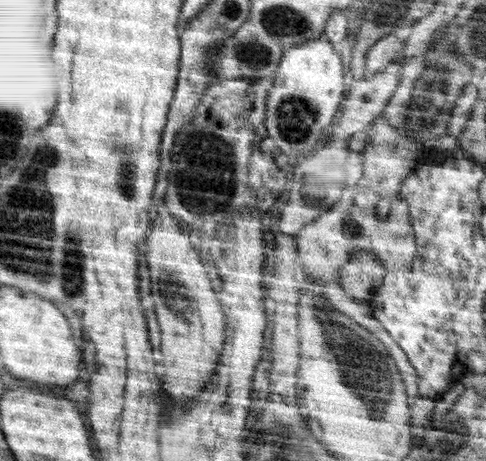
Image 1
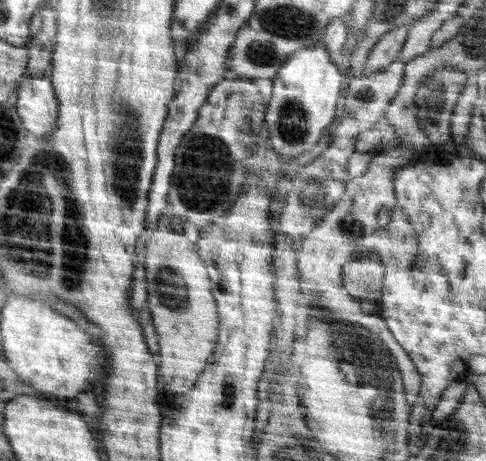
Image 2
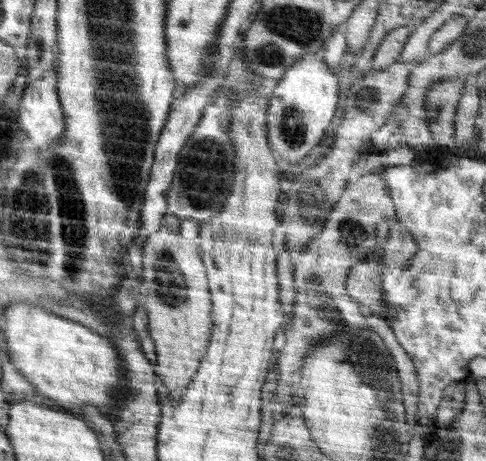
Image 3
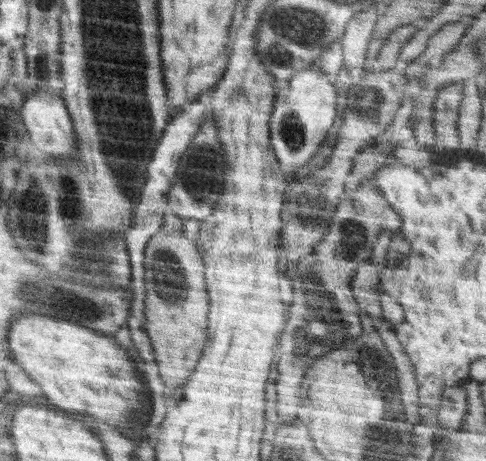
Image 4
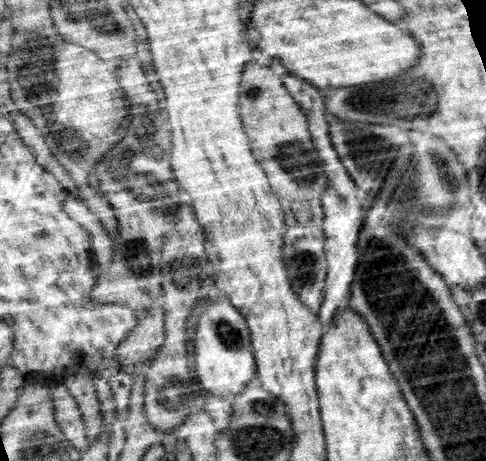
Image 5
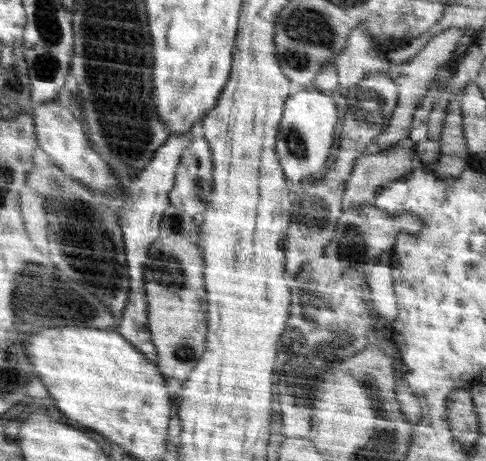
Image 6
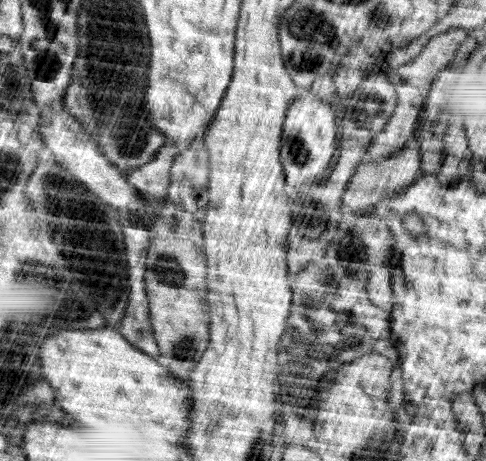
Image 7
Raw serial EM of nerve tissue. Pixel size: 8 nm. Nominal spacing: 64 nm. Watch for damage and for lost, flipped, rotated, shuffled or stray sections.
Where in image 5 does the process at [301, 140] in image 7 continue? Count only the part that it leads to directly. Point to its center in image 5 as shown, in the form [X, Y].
[224, 361]

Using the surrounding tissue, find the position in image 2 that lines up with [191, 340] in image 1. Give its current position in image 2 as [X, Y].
[192, 341]

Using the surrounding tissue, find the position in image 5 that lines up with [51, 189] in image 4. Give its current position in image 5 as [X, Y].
[437, 201]

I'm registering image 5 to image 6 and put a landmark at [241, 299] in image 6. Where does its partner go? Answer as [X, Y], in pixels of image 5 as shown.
[220, 166]

